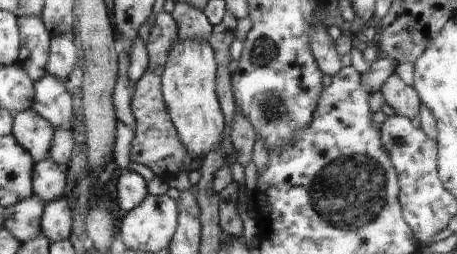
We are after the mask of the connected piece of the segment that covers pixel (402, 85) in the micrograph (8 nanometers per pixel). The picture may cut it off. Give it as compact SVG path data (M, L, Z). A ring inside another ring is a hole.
M396 72L386 79L381 92L384 95L386 104L395 109L396 116L403 116L412 120L414 116L419 115L422 104L416 91L408 86Z

